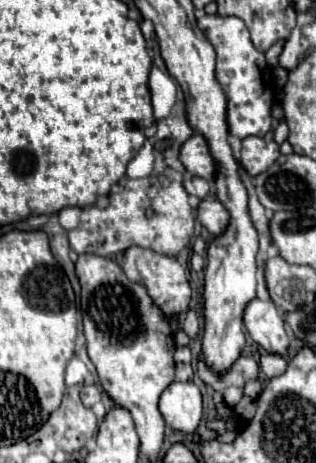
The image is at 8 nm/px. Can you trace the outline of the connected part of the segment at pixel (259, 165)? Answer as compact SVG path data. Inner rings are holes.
M246 137L242 141L240 165L252 175L264 173L280 157L280 147L276 141L266 141L262 137Z

